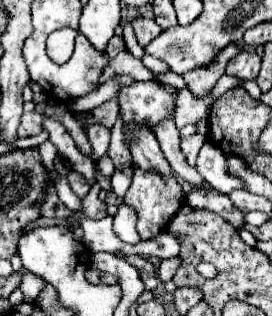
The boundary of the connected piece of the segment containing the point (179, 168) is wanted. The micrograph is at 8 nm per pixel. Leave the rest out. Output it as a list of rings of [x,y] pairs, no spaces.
[[[168,121],[168,123],[160,123],[160,127],[154,131],[162,151],[164,151],[164,157],[168,159],[168,163],[172,165],[176,177],[188,181],[192,187],[196,189],[202,189],[206,185],[206,181],[202,179],[202,175],[192,167],[188,165],[182,149],[180,149],[180,141],[178,141],[178,129],[174,125],[174,121]]]

